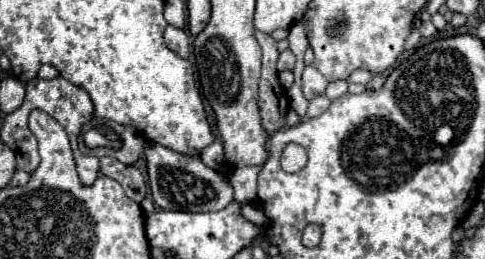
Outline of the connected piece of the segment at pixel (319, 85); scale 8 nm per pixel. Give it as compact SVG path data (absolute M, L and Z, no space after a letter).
M305 66L305 72L303 72L303 94L305 94L307 100L323 94L327 84L329 84L327 78L315 66Z

